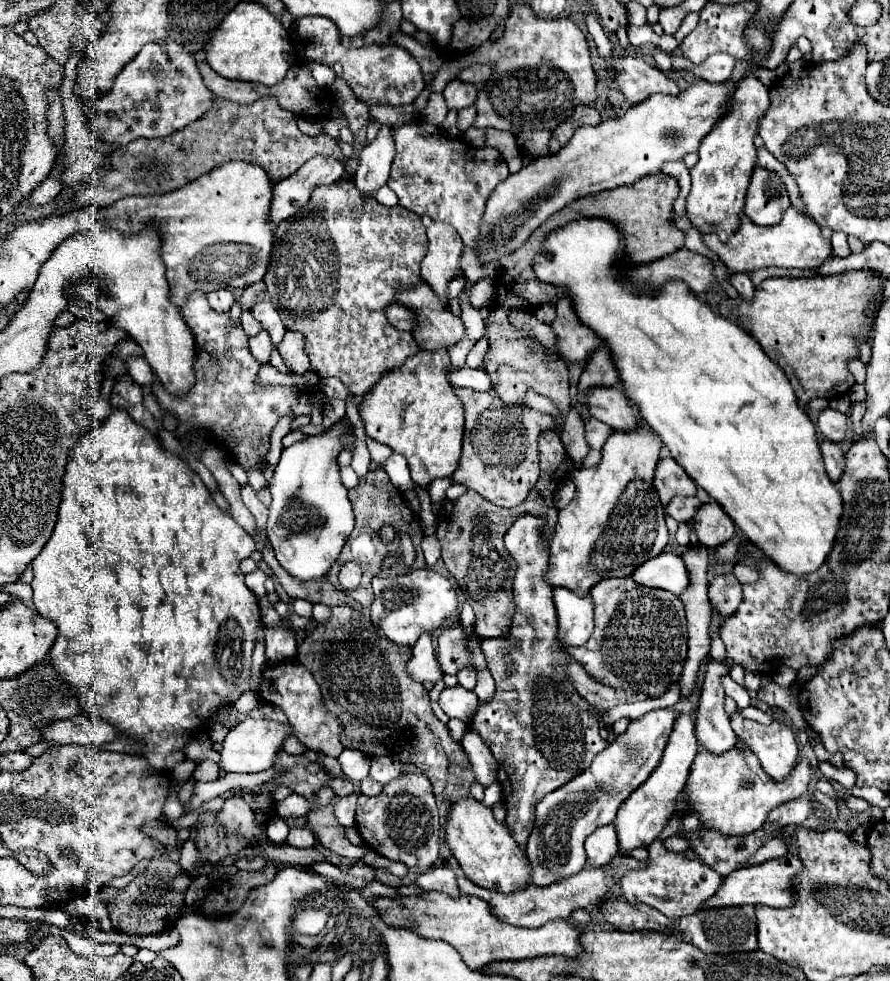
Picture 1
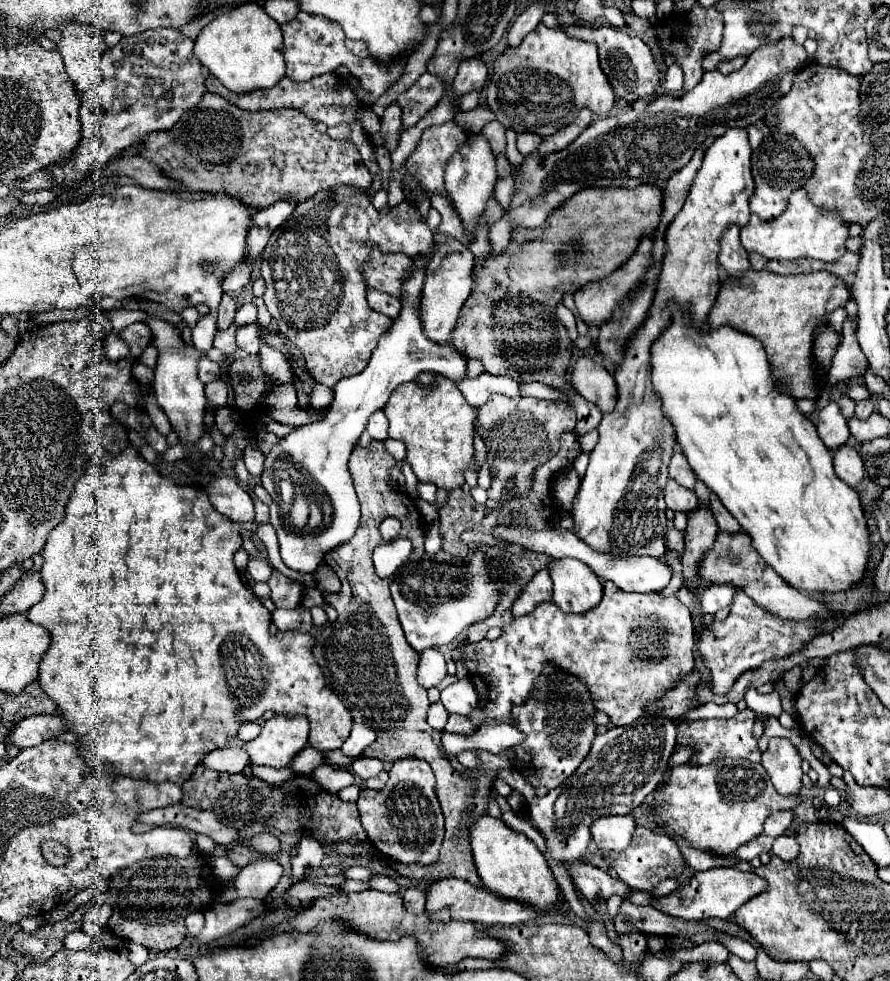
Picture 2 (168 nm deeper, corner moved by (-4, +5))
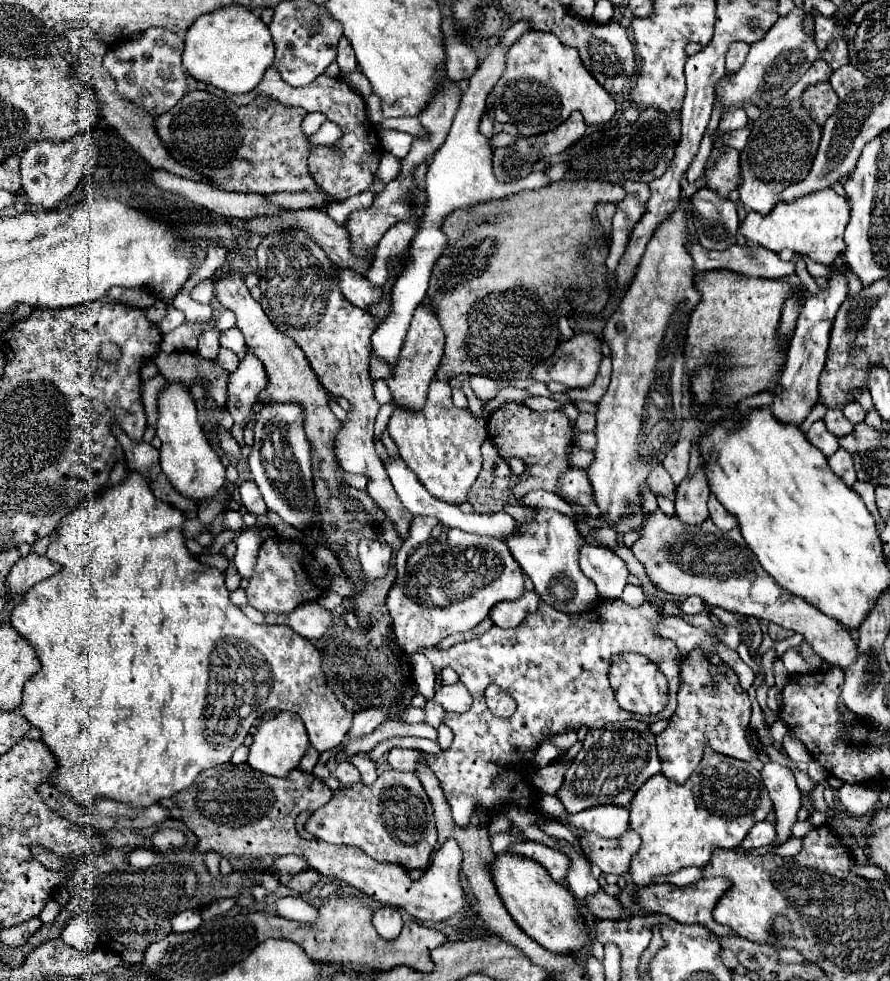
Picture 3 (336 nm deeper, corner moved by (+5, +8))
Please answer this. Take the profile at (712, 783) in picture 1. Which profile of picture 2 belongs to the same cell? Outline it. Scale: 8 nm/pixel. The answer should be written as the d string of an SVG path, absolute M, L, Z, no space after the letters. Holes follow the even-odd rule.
M723 758L705 766L675 766L669 772L665 786L655 792L653 808L657 810L657 822L669 832L685 836L693 848L727 856L741 844L759 836L763 822L771 812L791 810L799 802L801 794L777 794L761 764Z

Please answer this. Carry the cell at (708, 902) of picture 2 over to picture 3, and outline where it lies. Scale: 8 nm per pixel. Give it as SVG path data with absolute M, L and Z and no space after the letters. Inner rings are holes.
M710 877L710 879L700 879L692 885L686 887L676 887L670 883L662 883L662 885L650 885L650 887L638 887L636 883L628 881L626 887L620 889L620 905L626 911L638 913L640 909L650 911L650 913L666 913L672 919L676 919L678 923L700 923L704 927L708 927L712 933L716 933L718 937L736 937L736 933L732 933L728 927L722 927L718 923L714 923L712 919L712 909L718 903L720 895L724 895L724 891L730 887L728 881L720 879L720 877Z

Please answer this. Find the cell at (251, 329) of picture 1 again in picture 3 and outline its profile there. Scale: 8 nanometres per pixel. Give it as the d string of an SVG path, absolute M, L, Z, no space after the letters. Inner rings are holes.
M236 327L220 333L220 345L226 347L226 349L230 349L230 351L234 351L234 353L240 355L240 357L244 355L244 349L246 349L246 345L244 345L244 335L242 335L240 329L236 329Z

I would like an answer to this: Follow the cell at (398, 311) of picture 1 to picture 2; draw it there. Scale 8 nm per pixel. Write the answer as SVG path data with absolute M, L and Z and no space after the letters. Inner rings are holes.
M369 288L367 302L369 302L369 306L375 312L381 312L381 314L385 314L389 318L397 318L397 314L401 312L401 304L397 302L395 296L385 294L385 292L379 292L379 290L373 290L373 288Z

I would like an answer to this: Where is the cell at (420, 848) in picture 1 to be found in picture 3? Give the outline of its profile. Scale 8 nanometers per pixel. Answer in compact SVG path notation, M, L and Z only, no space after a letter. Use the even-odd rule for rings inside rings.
M390 767L370 785L356 783L342 793L334 793L324 807L314 811L304 827L326 843L358 847L372 859L400 865L406 871L426 869L438 841L432 803L418 777Z

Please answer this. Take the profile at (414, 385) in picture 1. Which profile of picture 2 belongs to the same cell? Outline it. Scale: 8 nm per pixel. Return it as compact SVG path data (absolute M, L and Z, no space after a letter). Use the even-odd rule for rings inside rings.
M435 374L435 382L423 386L407 382L393 390L383 408L389 420L389 438L407 440L407 462L419 482L433 482L437 488L453 490L465 482L463 472L473 462L475 408L467 404L461 390L449 378Z

